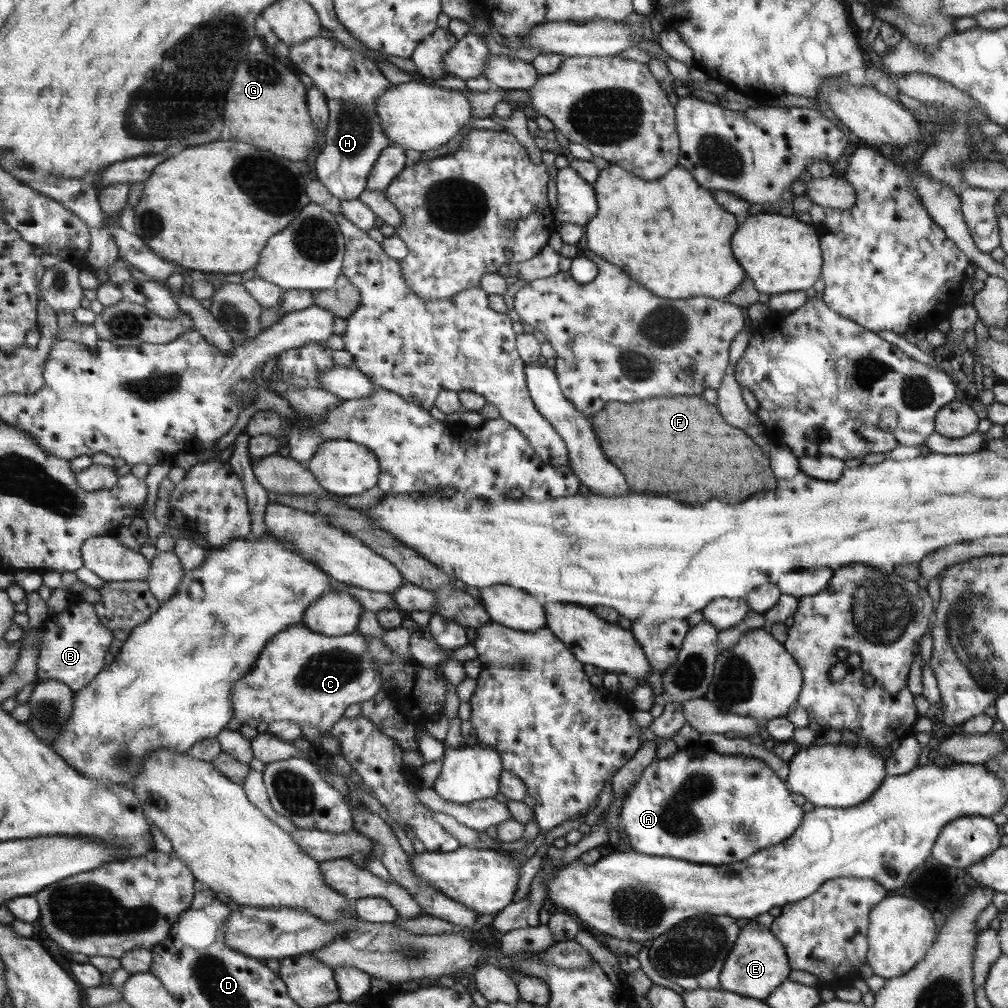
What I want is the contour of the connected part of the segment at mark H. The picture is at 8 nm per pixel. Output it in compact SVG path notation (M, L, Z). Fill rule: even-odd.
M311 38L289 46L288 58L299 72L311 78L326 100L328 121L312 177L325 186L334 201L355 200L366 189L367 176L381 150L391 144L376 114L376 101L389 89L389 82L371 59L346 49L333 38Z

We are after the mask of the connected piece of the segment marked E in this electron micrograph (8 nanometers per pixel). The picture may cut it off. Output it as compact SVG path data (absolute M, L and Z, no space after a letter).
M749 919L747 924L739 930L733 948L724 960L718 974L718 983L723 990L763 1001L772 990L788 978L790 972L791 967L788 965L784 946L781 946L770 929L757 925L754 919Z

